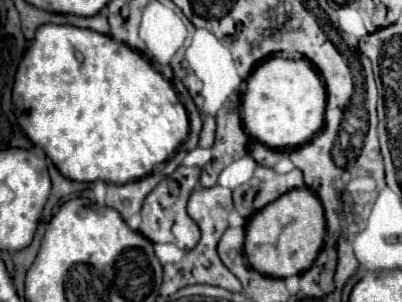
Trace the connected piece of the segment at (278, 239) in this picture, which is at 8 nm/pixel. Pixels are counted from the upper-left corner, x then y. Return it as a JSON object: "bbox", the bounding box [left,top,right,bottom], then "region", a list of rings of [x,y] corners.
{"bbox":[245,187,325,279],"region":[[[307,187],[293,189],[261,211],[253,215],[247,223],[245,237],[245,257],[249,265],[261,275],[285,279],[291,275],[301,275],[317,259],[325,237],[325,215],[321,201]]]}

